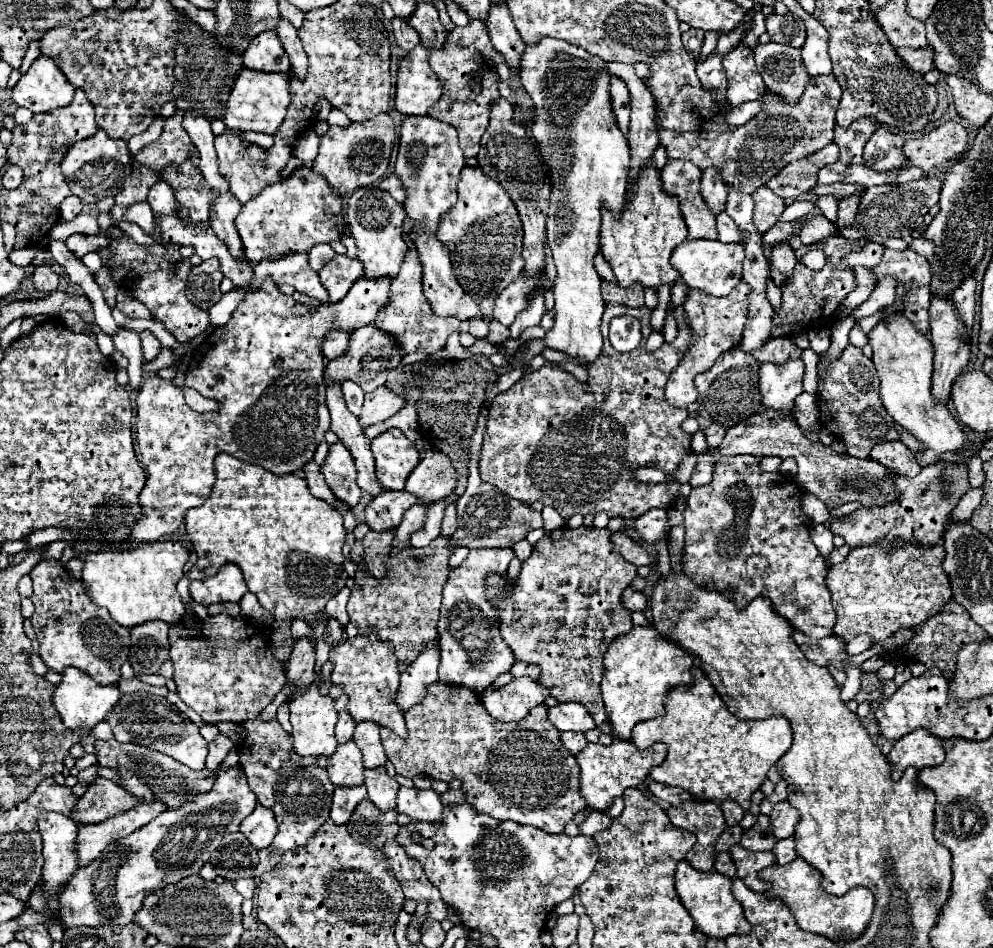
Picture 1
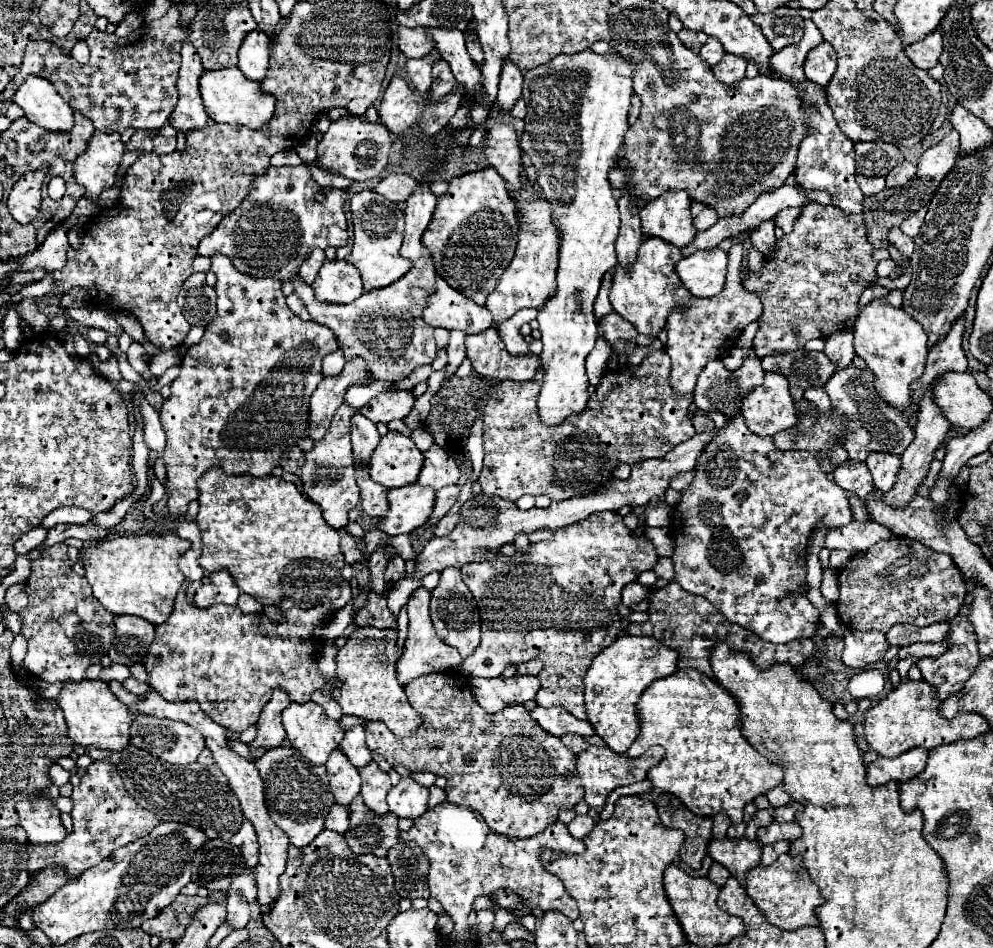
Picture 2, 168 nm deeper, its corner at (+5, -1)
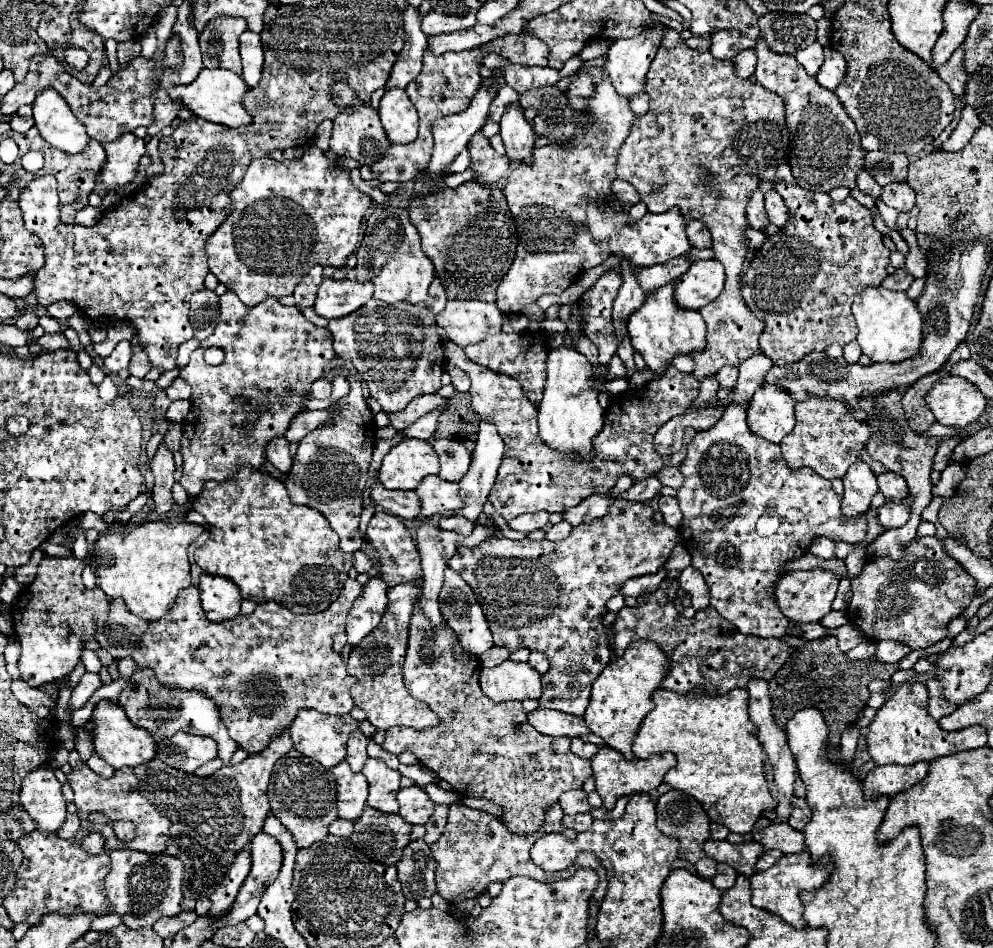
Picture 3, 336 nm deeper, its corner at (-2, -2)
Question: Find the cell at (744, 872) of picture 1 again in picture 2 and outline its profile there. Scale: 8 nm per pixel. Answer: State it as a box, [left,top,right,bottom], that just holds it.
[709,839,761,887]

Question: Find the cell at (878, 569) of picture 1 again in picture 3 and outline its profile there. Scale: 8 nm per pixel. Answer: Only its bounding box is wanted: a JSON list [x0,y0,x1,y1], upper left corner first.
[848,536,976,650]

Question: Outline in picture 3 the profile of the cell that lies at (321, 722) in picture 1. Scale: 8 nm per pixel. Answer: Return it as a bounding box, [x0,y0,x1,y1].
[290,710,358,768]

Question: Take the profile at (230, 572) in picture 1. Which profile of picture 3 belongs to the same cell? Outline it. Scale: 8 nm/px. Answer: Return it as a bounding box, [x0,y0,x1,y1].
[200,576,242,622]

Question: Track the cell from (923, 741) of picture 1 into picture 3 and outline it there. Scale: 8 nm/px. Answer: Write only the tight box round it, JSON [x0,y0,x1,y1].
[862,762,928,800]

